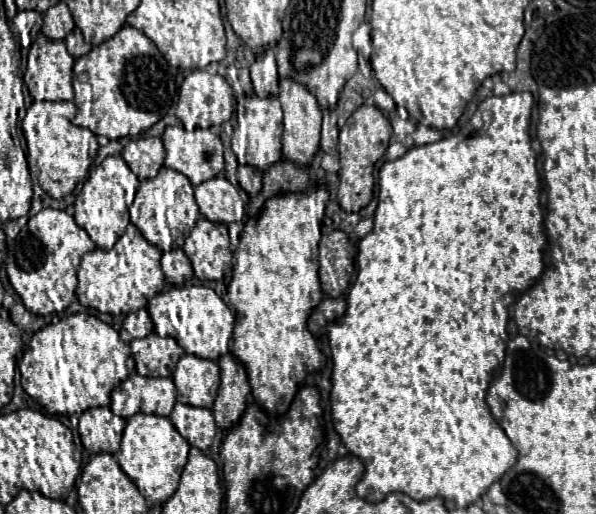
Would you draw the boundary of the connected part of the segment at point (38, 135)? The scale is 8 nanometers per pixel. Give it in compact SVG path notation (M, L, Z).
M33 101L21 121L27 141L26 158L29 171L38 171L36 181L53 199L67 197L77 183L85 181L91 163L97 157L97 137L89 129L73 125L77 107L72 101Z

